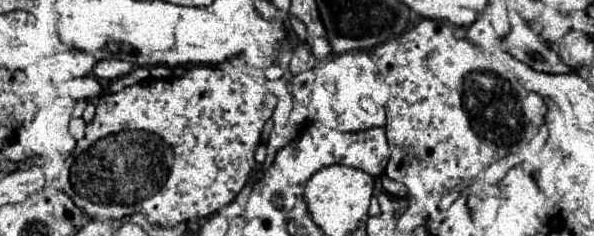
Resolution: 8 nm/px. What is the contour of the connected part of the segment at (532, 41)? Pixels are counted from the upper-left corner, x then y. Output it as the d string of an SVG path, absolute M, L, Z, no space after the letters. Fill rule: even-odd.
M516 25L504 35L502 45L506 53L510 53L514 59L526 63L528 67L544 73L570 73L572 67L560 61L558 53L544 43L538 31L534 31L530 25Z

